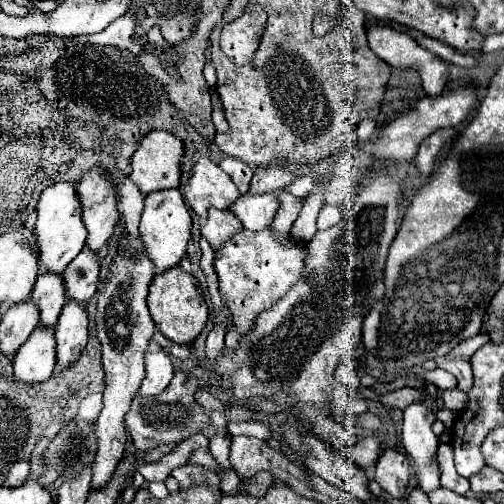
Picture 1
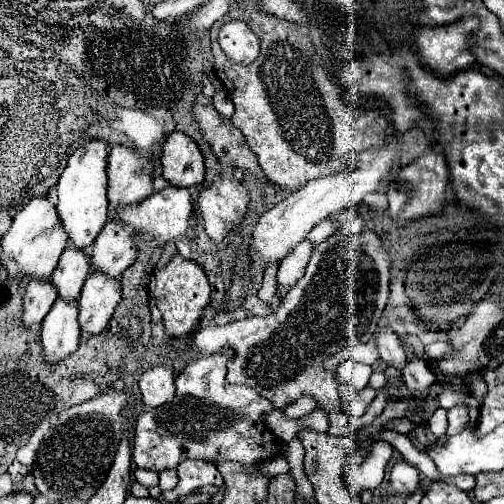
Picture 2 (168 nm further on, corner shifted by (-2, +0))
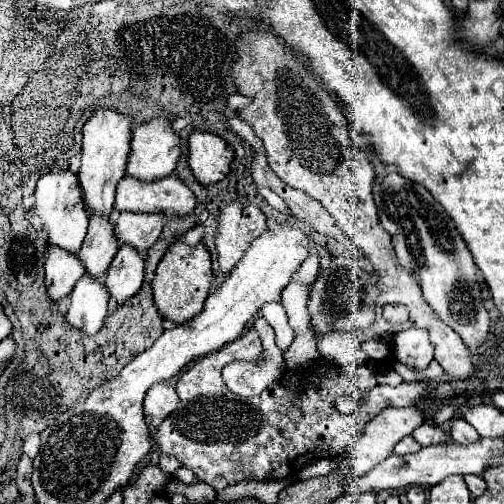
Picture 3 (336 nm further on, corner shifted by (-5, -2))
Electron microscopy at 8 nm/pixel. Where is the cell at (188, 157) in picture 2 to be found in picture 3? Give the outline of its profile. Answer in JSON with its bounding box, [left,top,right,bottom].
[190,131,234,185]

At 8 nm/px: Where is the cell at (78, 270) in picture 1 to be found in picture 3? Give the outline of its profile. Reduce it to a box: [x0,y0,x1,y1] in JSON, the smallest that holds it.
[116,213,162,251]

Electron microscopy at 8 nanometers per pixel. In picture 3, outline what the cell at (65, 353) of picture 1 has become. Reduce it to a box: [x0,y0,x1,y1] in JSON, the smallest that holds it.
[106,243,146,307]

